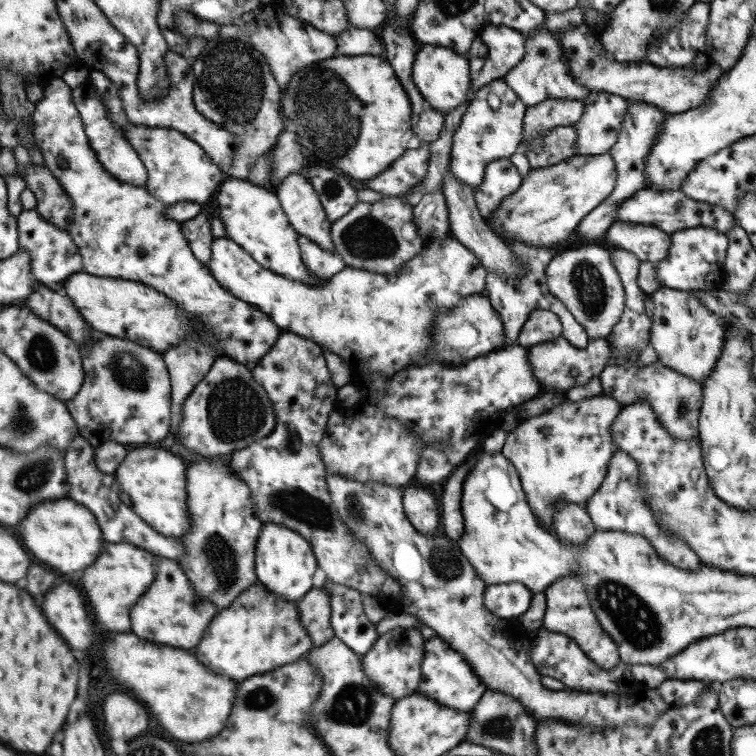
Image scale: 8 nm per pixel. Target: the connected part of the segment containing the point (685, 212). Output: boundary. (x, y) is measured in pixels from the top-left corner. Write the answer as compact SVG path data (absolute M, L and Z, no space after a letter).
M641 189L633 196L625 198L623 204L619 204L614 221L631 222L635 224L650 225L665 233L681 231L685 228L713 228L716 232L726 235L733 230L734 216L716 205L709 205L686 198L679 189L673 191L657 191L653 189Z

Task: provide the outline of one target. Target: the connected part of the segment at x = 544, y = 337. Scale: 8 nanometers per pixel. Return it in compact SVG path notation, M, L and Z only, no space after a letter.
M533 310L520 328L515 344L531 347L561 336L562 326L556 314Z

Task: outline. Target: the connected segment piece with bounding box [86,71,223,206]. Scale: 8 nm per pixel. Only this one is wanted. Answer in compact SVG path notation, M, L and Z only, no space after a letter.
M86 71L86 80L97 90L97 96L106 108L108 119L123 133L145 167L144 188L151 193L151 196L156 197L165 206L181 201L200 205L214 196L223 180L223 175L198 144L173 129L149 128L141 124L131 124L123 110L117 87L102 72Z

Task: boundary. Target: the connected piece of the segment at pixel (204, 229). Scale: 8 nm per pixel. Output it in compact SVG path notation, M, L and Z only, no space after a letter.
M202 213L180 223L181 233L187 241L193 256L205 265L210 257L210 244L214 239L211 235L210 219Z

